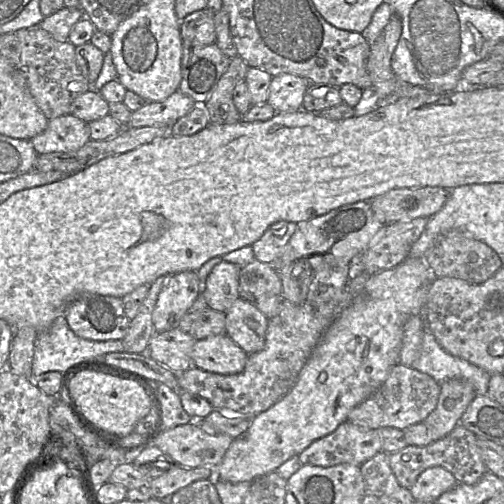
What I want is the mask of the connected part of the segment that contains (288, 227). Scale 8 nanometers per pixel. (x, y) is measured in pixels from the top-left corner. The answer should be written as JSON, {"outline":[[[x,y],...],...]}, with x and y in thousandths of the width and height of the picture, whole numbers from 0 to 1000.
{"outline":[[[552,438],[540,444],[522,466],[500,484],[504,512],[510,518],[544,524],[563,498],[573,474],[589,452],[589,444]]]}

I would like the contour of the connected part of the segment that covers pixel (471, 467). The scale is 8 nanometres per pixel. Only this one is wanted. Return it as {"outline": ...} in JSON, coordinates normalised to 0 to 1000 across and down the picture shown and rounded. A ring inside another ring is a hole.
{"outline":[[[909,841],[885,867],[859,875],[847,885],[808,883],[804,889],[772,901],[772,923],[788,956],[808,970],[823,960],[839,935],[855,927],[877,927],[891,935],[909,958],[938,962],[964,937],[972,937],[954,909],[946,871],[938,857]]]}

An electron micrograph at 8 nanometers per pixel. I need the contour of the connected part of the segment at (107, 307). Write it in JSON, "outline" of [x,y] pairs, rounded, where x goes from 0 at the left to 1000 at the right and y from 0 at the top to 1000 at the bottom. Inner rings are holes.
{"outline":[[[165,585],[149,593],[125,629],[155,669],[185,677],[242,675],[258,639],[240,591],[202,585]]]}

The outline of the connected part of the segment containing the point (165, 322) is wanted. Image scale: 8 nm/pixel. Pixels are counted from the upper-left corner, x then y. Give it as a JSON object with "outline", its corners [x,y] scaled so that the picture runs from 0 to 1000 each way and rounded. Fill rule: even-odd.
{"outline":[[[363,538],[325,550],[333,552],[312,591],[302,625],[306,661],[351,651],[359,631],[401,579],[391,538]]]}

